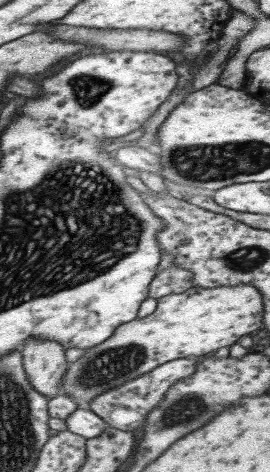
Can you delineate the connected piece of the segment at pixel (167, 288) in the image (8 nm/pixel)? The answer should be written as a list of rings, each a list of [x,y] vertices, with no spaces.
[[[172,264],[154,276],[148,286],[147,296],[158,299],[166,294],[182,293],[184,290],[195,287],[190,282],[191,277],[192,274],[188,270]]]

